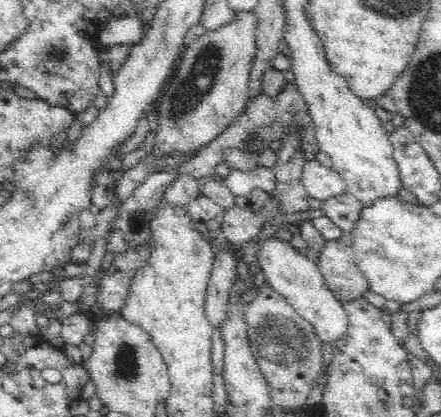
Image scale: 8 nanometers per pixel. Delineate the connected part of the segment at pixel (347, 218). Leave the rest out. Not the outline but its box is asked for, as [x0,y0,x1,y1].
[321,191,364,234]

